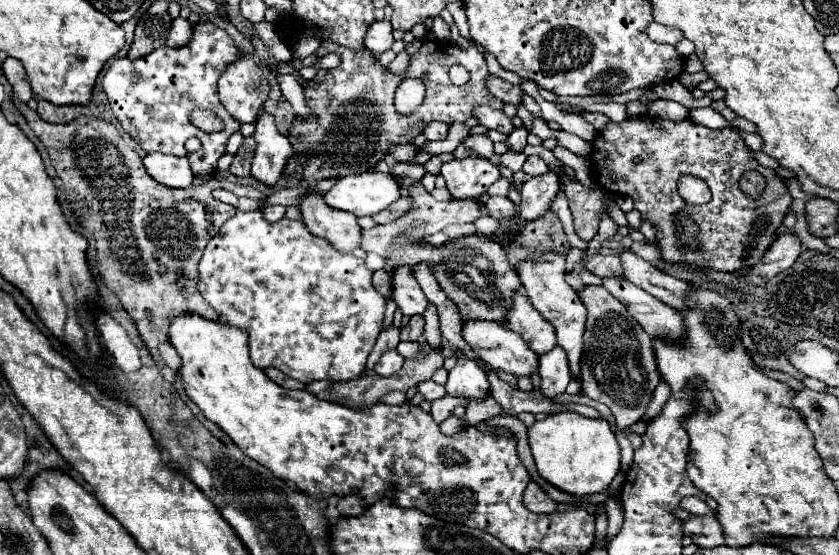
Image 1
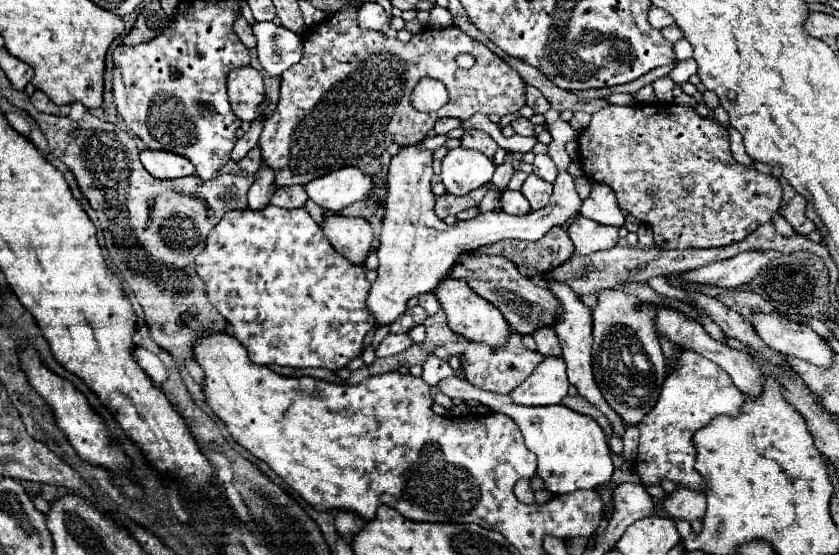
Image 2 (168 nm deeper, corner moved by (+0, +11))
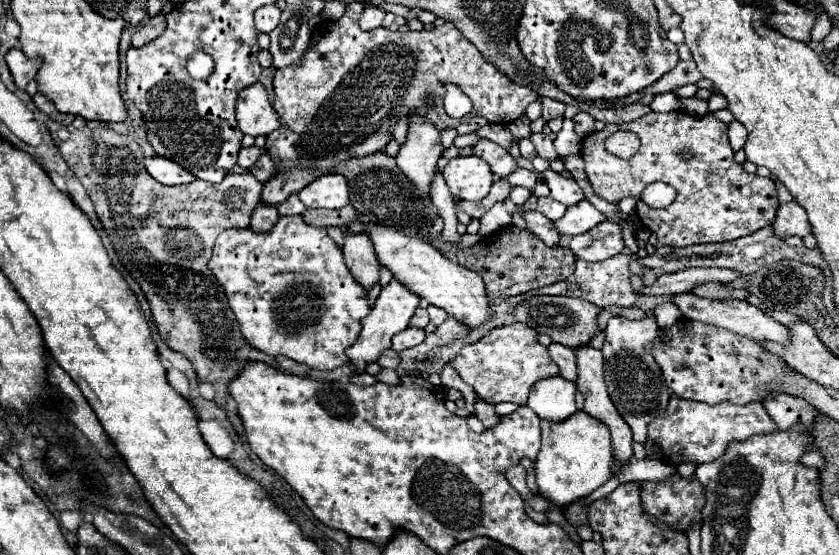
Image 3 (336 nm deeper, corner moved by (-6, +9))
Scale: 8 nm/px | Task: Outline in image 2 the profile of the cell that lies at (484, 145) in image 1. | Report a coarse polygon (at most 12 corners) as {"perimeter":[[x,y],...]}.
{"perimeter":[[482,129],[464,131],[462,147],[482,151],[490,159],[496,141]]}

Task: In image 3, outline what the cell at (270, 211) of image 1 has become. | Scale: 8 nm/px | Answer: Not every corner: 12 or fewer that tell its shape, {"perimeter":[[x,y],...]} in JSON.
{"perimeter":[[298,195],[278,205],[280,215],[300,215],[306,207]]}

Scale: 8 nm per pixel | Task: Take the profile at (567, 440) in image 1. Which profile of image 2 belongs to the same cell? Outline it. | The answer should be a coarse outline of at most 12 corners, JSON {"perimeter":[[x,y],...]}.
{"perimeter":[[458,377],[438,389],[510,415],[554,495],[614,473],[604,429],[564,405],[514,405]]}

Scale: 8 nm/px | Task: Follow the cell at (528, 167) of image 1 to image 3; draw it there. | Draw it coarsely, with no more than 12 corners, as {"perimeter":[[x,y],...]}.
{"perimeter":[[538,173],[536,197],[552,197],[566,207],[584,199],[572,177]]}

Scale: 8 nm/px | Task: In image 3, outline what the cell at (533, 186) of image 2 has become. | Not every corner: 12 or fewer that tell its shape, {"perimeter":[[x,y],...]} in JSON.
{"perimeter":[[540,197],[538,211],[550,221],[564,215],[566,207],[554,199]]}

